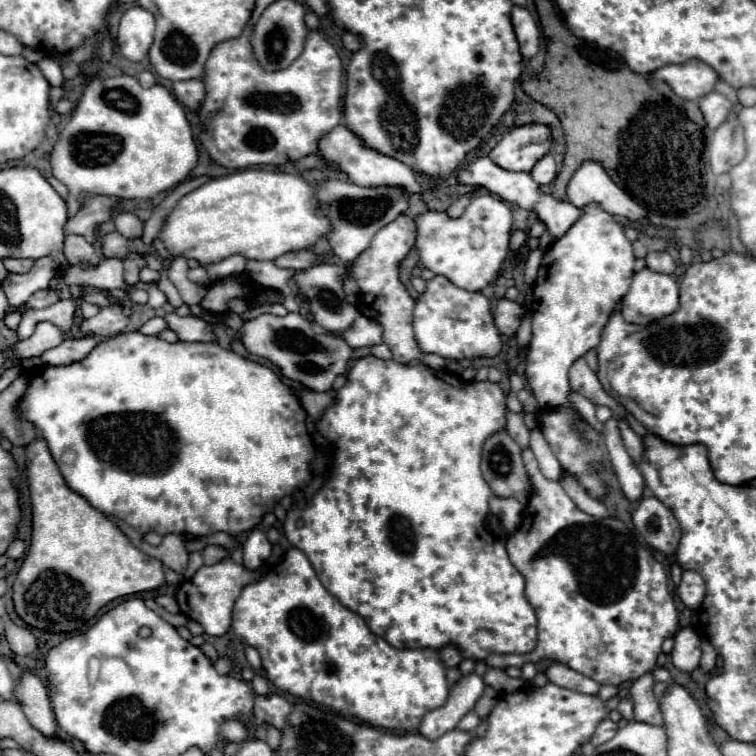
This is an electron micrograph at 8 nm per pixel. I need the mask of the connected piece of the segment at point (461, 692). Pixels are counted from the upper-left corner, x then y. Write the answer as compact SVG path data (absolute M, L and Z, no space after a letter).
M475 672L469 676L463 676L457 684L451 686L449 696L443 706L429 710L419 726L419 732L425 734L429 740L437 740L441 734L453 730L459 720L473 710L475 702L485 690L485 682Z

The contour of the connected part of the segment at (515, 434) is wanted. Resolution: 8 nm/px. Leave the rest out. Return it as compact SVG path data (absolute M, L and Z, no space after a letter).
M507 412L507 430L509 430L509 436L519 444L521 450L529 448L529 434L531 434L531 432L529 432L529 428L525 426L521 414Z

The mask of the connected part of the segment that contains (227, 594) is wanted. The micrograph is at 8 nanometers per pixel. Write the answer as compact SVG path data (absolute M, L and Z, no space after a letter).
M225 558L213 566L201 566L199 572L185 580L179 590L177 590L177 604L181 608L181 612L191 618L197 620L207 634L211 636L223 636L229 626L231 626L231 612L233 612L233 604L239 598L241 590L245 588L253 580L253 572L247 570L241 564L235 564L231 558Z

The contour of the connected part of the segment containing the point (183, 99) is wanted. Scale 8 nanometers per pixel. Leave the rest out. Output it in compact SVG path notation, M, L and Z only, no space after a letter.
M189 80L189 82L175 82L173 92L181 104L191 108L193 112L199 112L205 100L205 84L201 80Z

